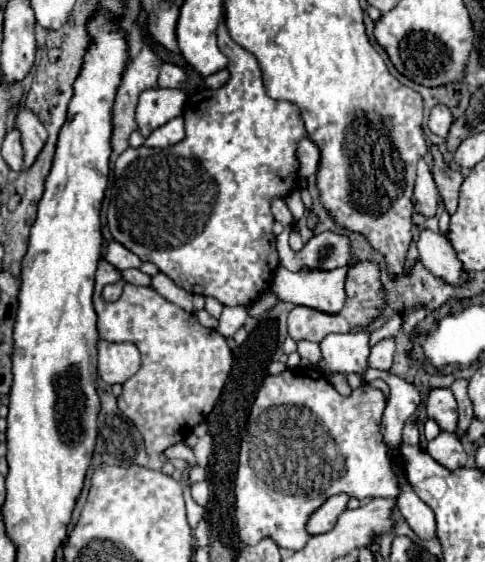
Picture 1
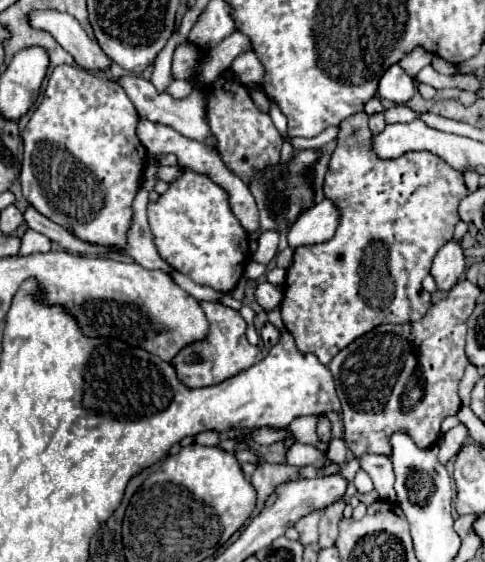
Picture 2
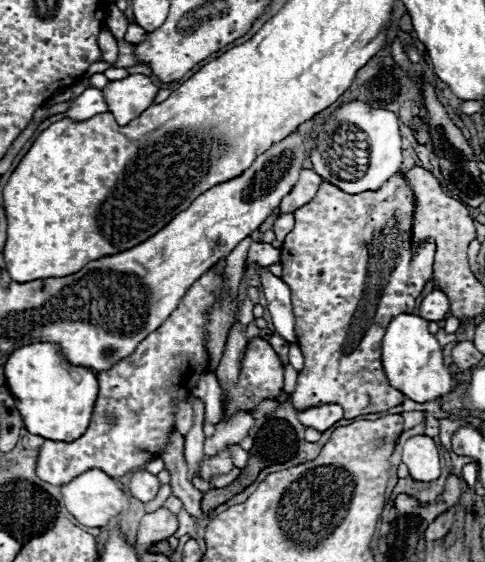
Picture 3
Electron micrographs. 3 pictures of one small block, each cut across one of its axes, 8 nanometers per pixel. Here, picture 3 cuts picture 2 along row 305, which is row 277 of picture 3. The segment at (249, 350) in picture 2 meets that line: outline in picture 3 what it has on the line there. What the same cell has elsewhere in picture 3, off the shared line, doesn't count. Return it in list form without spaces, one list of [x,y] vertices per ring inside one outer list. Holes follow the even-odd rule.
[[[224,260],[218,262],[216,270],[206,272],[202,278],[198,278],[192,284],[192,288],[180,300],[178,308],[164,320],[164,324],[158,330],[148,334],[148,338],[144,338],[130,356],[122,358],[110,370],[98,372],[98,398],[94,404],[88,430],[84,432],[84,436],[80,436],[78,440],[70,444],[52,442],[52,440],[44,442],[40,456],[38,456],[38,466],[36,466],[36,474],[42,480],[56,484],[56,486],[64,486],[76,476],[92,468],[98,468],[112,478],[122,478],[126,472],[134,472],[146,466],[150,460],[154,460],[160,454],[168,438],[168,432],[172,432],[174,428],[174,402],[176,398],[188,396],[188,394],[178,394],[178,392],[188,392],[190,388],[194,388],[194,384],[198,382],[198,376],[208,366],[208,350],[206,350],[206,338],[204,338],[204,312],[212,304],[212,298],[220,294],[222,282],[224,282]],[[108,412],[116,416],[116,424],[110,424],[106,420]]]

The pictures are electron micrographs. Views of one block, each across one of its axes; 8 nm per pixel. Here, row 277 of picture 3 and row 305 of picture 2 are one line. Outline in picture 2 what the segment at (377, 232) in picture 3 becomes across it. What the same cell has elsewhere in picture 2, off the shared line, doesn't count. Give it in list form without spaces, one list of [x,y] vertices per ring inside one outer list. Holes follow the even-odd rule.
[[[364,110],[342,120],[338,128],[336,150],[332,152],[324,180],[324,196],[340,210],[340,224],[334,238],[328,242],[318,246],[300,246],[294,250],[294,262],[286,274],[282,300],[282,320],[294,336],[298,350],[314,354],[322,364],[328,364],[352,340],[376,326],[386,322],[414,322],[430,310],[430,292],[422,288],[422,281],[430,272],[432,258],[438,248],[454,236],[454,226],[460,222],[458,204],[468,196],[464,174],[452,170],[452,166],[432,152],[406,152],[394,160],[378,158],[372,146],[372,132],[368,130],[368,114]],[[376,238],[380,238],[380,242],[388,242],[388,250],[392,250],[392,254],[388,254],[388,270],[392,270],[392,278],[396,278],[396,290],[392,290],[392,302],[388,302],[388,306],[368,306],[368,302],[360,298],[360,254],[364,254]]]

